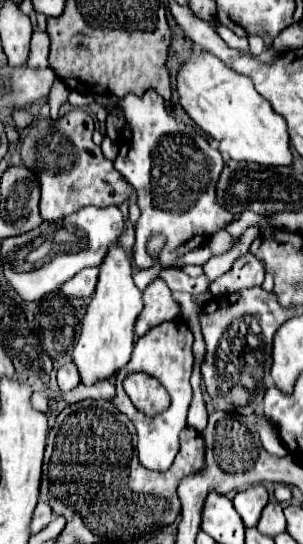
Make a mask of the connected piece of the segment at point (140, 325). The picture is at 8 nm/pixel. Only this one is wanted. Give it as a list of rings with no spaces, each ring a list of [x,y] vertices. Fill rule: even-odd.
[[[161,278],[153,280],[145,288],[143,302],[145,302],[145,308],[139,314],[137,324],[135,324],[137,336],[143,336],[153,326],[159,326],[163,322],[173,322],[181,316],[181,306],[173,300],[171,290],[167,288],[167,284]]]

